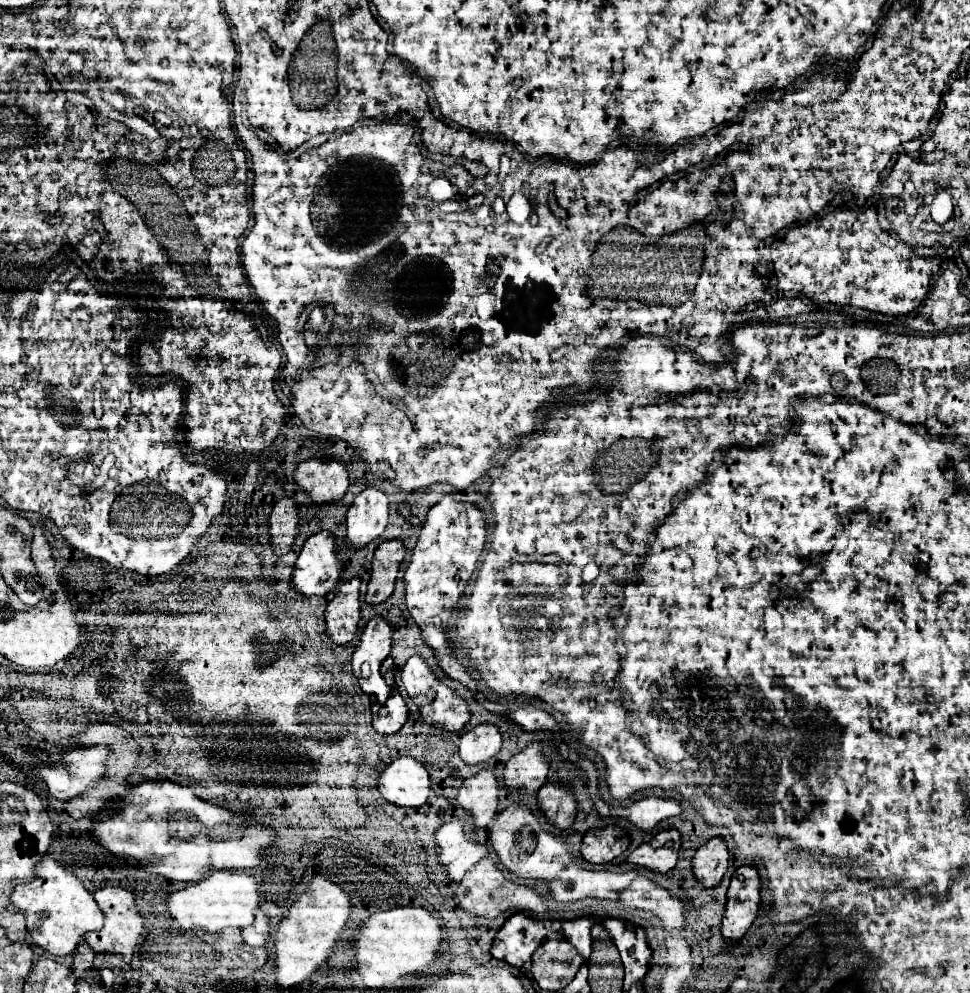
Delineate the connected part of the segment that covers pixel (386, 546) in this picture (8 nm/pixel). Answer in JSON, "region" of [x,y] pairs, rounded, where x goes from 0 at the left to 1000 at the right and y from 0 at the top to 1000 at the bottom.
{"region":[[[408,542],[396,544],[388,552],[386,564],[384,564],[384,582],[381,582],[379,594],[377,594],[379,608],[392,608],[404,598],[406,586],[410,580],[410,572],[412,572],[412,566],[416,564],[416,560],[419,560],[416,546],[408,544]]]}

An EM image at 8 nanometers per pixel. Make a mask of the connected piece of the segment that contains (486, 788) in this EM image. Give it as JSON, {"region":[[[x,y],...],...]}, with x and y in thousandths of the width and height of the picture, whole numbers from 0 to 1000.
{"region":[[[499,773],[493,779],[478,785],[470,806],[476,814],[487,818],[489,834],[497,834],[509,826],[515,810],[515,798],[515,785],[509,781],[507,775]]]}

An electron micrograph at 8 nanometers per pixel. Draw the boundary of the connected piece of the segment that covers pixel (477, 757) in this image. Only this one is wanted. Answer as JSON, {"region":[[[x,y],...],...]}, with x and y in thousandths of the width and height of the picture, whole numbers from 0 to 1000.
{"region":[[[493,729],[474,741],[474,763],[480,769],[505,765],[518,753],[518,737],[509,729]]]}

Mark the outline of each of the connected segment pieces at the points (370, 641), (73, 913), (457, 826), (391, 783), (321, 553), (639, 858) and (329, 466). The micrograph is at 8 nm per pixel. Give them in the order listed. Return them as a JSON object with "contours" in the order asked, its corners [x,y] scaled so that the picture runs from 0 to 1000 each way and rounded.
{"contours":[[[[386,620],[371,640],[371,649],[363,661],[363,675],[371,687],[371,693],[388,701],[386,705],[396,709],[404,697],[392,679],[392,669],[404,655],[404,632],[396,620]]],[[[47,860],[37,870],[37,884],[31,890],[14,894],[10,906],[21,918],[27,920],[27,933],[33,949],[56,963],[74,961],[91,937],[105,935],[105,918],[95,900],[87,894],[85,886],[74,882],[54,860]]],[[[466,824],[462,830],[454,832],[449,850],[454,852],[454,868],[458,870],[464,888],[474,888],[480,876],[503,860],[501,850],[485,844],[476,824]]],[[[414,761],[408,763],[402,771],[398,771],[396,779],[390,785],[390,794],[400,808],[431,814],[439,810],[445,788],[435,767],[423,761]]],[[[332,534],[313,546],[301,578],[303,592],[315,600],[336,600],[353,586],[357,568],[348,562],[346,540]]],[[[689,834],[678,838],[670,848],[658,852],[647,868],[670,874],[674,878],[689,878],[699,868],[699,858],[703,852],[703,840],[697,834]]],[[[313,463],[307,467],[303,483],[326,508],[348,506],[359,493],[359,473],[348,463]]]]}

